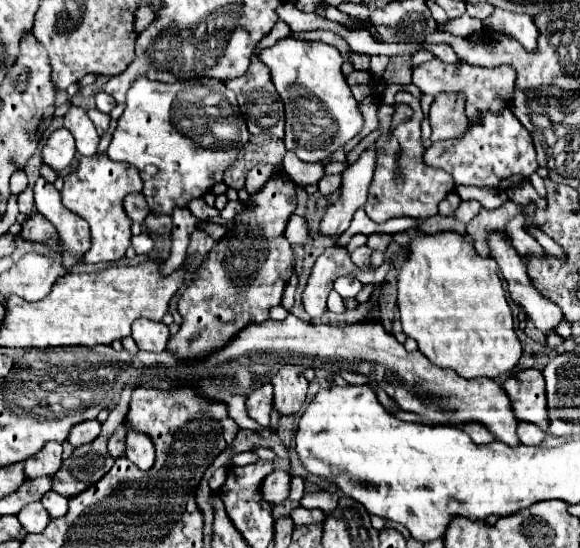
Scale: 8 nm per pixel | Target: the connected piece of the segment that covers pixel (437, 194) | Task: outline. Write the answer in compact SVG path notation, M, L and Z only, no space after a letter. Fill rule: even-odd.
M400 89L396 93L394 105L386 105L382 101L378 103L380 131L382 131L382 137L386 137L386 141L382 141L382 137L380 137L374 145L374 153L378 155L378 163L376 163L376 169L374 169L374 179L370 183L368 201L366 201L366 207L364 207L366 215L376 223L384 223L392 217L412 217L412 219L432 217L432 215L438 213L438 203L450 191L454 191L454 179L446 171L428 167L422 161L422 153L424 153L424 145L422 145L422 139L420 139L422 117L424 117L424 113L420 109L420 99L412 97L404 89ZM396 105L408 105L408 107L412 107L414 113L408 121L396 125L394 131L392 131L392 137L388 137ZM396 151L400 151L400 157L396 157Z

